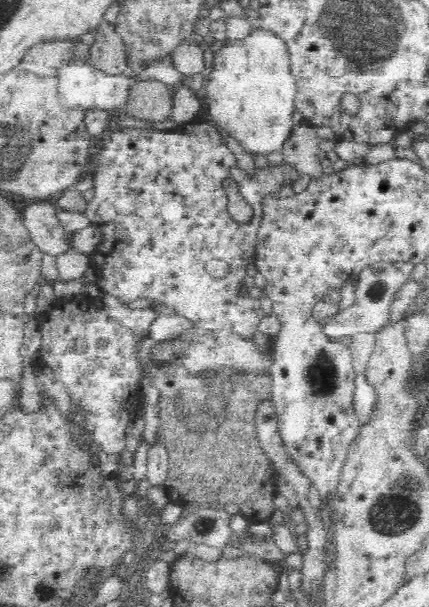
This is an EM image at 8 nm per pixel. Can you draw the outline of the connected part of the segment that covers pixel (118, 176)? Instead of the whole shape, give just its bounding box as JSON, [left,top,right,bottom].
[84,123,298,332]

